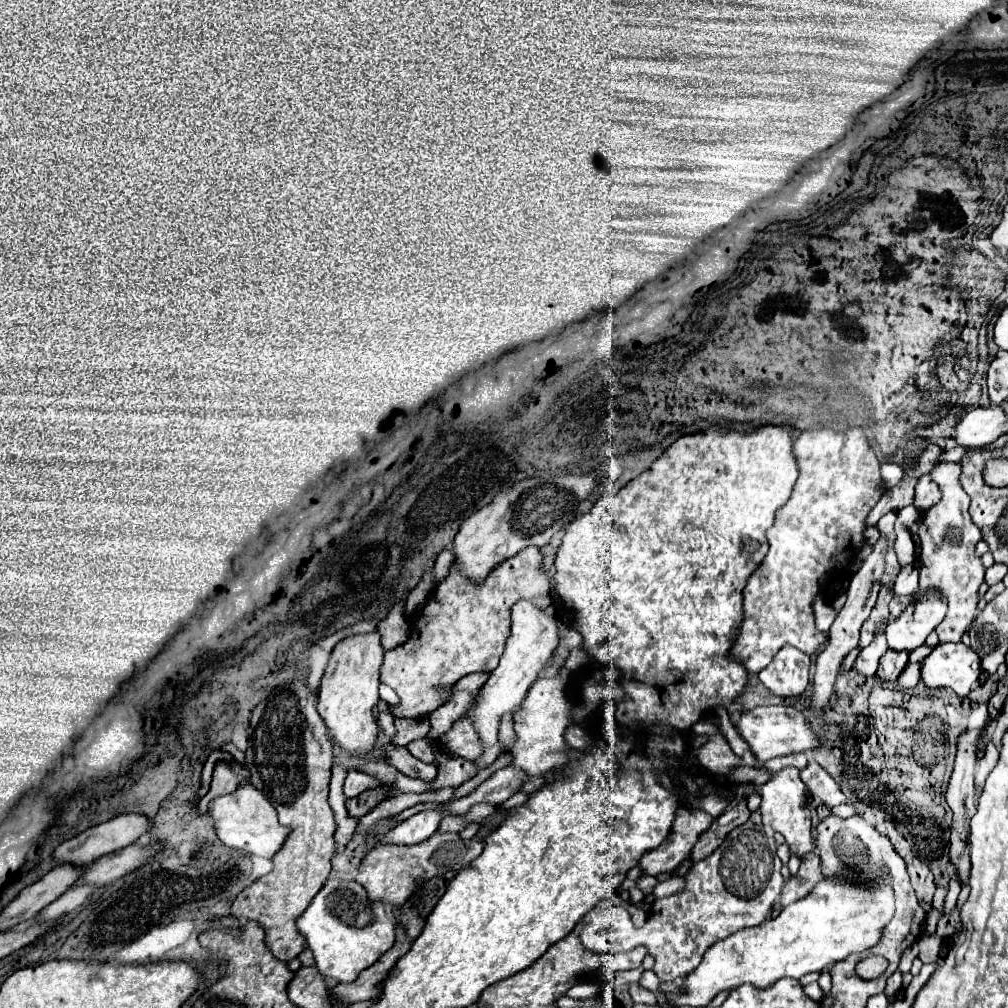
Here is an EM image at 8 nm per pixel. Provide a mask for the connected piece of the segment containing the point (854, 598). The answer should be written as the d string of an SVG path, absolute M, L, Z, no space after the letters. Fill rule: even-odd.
M881 536L873 548L873 552L869 554L869 558L863 562L863 566L851 576L851 584L847 588L847 602L843 606L843 610L837 614L831 630L829 630L829 638L823 646L821 652L817 652L817 662L815 662L815 676L813 676L813 694L811 694L811 710L815 714L823 714L825 708L829 706L829 698L833 694L833 684L835 678L839 674L839 666L843 662L843 658L857 648L859 644L859 630L863 626L863 622L869 618L869 612L875 606L879 588L881 588L881 576L885 572L885 556L889 550L889 542L885 536Z

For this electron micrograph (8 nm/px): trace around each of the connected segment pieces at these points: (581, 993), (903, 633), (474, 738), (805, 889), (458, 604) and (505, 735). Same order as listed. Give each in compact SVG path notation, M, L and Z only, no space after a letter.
M606 982L600 984L578 983L567 990L567 996L575 998L575 1000L587 1000L587 998L593 998L595 994L601 993L607 987L608 984Z
M927 592L915 600L899 618L891 620L885 628L889 650L915 650L925 644L925 638L943 620L947 612L947 600L937 592Z
M479 694L475 696L475 702L471 704L471 708L459 718L453 722L451 730L443 732L437 742L447 748L447 752L451 754L457 754L465 760L477 760L481 754L483 754L483 746L481 746L481 738L479 734L475 732L475 726L473 726L473 710L479 702Z
M809 852L807 856L803 856L799 872L785 882L785 886L781 890L781 906L793 904L793 902L805 898L821 878L823 878L821 860L815 852Z
M529 546L509 560L511 562L495 566L481 584L471 584L459 566L451 564L449 574L433 592L435 600L429 598L419 612L411 638L385 652L381 682L391 686L399 696L399 704L389 706L393 716L423 718L445 702L445 698L433 690L437 684L453 686L465 674L495 670L510 636L509 610L517 600L527 598L541 608L551 604L549 578L541 572L539 548Z
M515 710L507 712L505 716L501 716L501 722L499 722L499 732L497 732L497 738L499 738L499 744L503 746L503 752L511 752L511 748L515 746L515 732L513 732L513 714Z

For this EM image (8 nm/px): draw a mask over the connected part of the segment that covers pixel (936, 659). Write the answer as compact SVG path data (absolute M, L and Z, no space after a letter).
M963 642L937 644L921 662L921 680L925 688L951 688L961 698L971 692L971 686L979 680L979 674L979 654Z

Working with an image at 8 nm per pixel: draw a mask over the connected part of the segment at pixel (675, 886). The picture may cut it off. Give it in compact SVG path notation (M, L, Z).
M681 876L667 878L667 880L663 880L663 882L657 882L657 886L653 888L653 896L655 896L655 898L671 896L671 894L675 894L681 886L683 886L683 878L681 878Z

